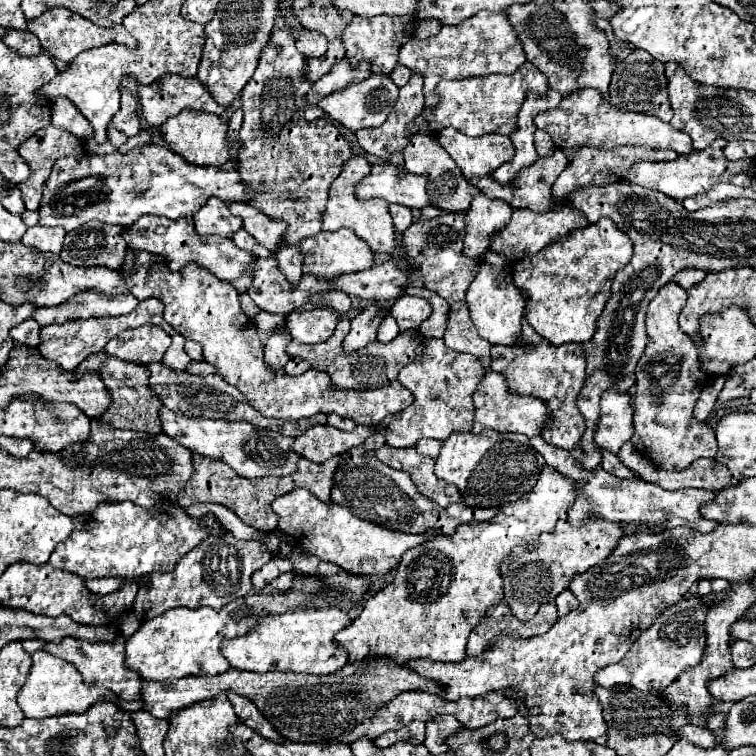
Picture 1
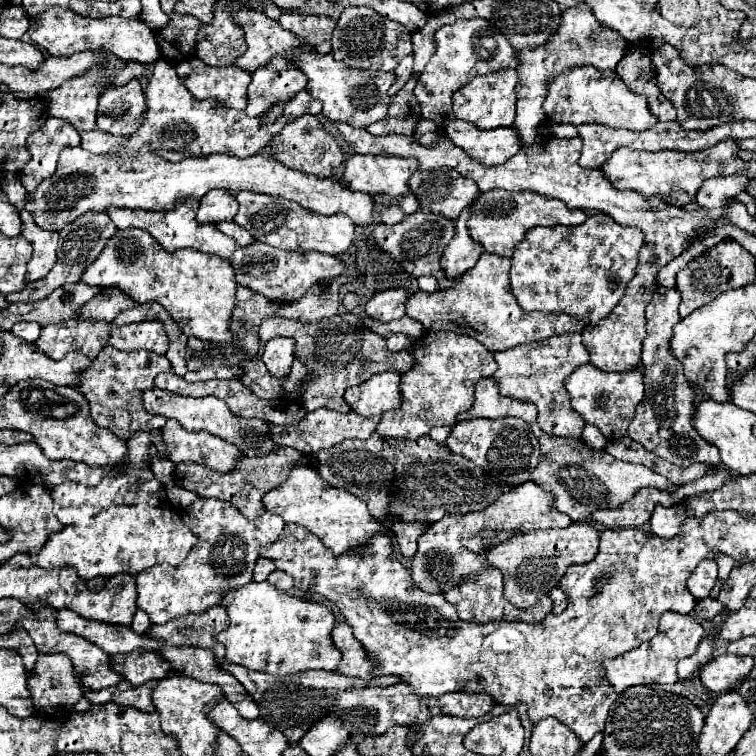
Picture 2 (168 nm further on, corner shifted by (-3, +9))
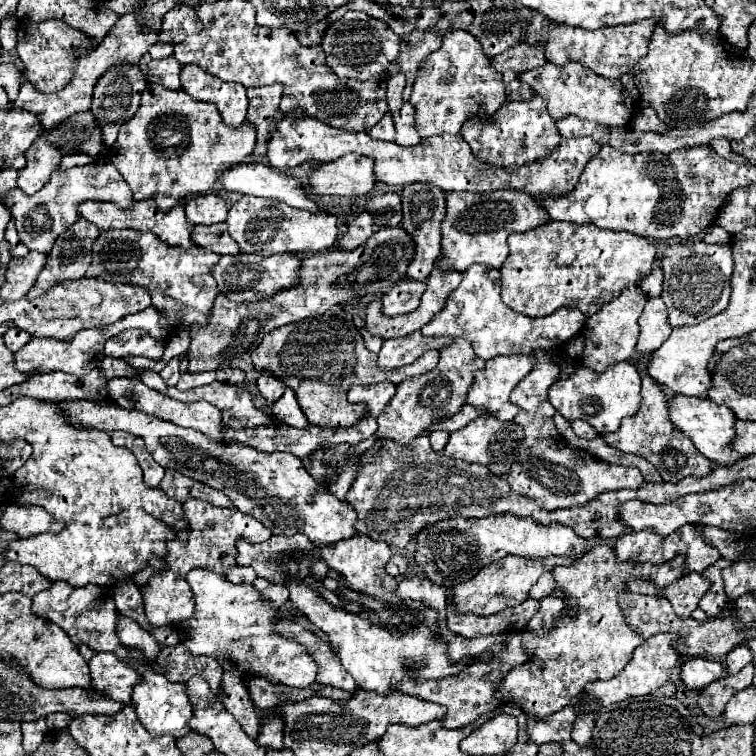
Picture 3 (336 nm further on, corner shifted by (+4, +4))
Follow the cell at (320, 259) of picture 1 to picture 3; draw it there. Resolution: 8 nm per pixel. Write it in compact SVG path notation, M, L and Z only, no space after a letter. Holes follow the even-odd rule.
M242 195L228 211L228 231L240 245L242 253L258 253L262 257L274 253L322 253L338 241L338 217L332 213L310 213L288 207L276 199Z

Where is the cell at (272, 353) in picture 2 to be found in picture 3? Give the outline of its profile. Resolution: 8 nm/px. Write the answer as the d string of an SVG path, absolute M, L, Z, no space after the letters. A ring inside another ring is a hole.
M262 371L258 377L258 389L262 393L262 397L268 401L268 405L272 405L286 389L286 385L282 383L282 379L274 379L274 375L270 375L270 371Z

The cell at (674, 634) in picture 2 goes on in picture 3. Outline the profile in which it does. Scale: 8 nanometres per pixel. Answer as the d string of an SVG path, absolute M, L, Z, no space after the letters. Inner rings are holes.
M660 633L660 635L654 635L654 637L646 639L646 641L634 651L630 663L628 663L614 679L594 681L594 683L586 685L584 695L582 695L582 703L598 699L598 701L606 707L606 705L616 703L616 701L624 701L624 699L638 697L638 695L648 695L648 693L652 693L654 689L662 687L664 683L668 683L668 679L670 679L674 667L682 661L682 655L678 653L678 649L674 649L674 643L676 643L676 641L680 641L680 635L674 635L674 633Z

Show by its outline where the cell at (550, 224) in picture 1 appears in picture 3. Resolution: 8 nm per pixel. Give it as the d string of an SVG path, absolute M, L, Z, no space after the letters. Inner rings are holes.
M492 191L492 193L448 193L446 217L442 221L442 269L466 271L474 263L500 269L508 257L508 235L514 231L530 231L546 223L546 211L524 191Z

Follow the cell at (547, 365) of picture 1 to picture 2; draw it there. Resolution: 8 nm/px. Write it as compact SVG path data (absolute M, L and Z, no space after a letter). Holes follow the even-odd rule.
M561 334L545 340L537 340L525 346L509 348L503 352L495 352L495 362L499 364L493 380L499 386L499 394L507 398L515 398L519 402L531 402L539 412L539 426L543 432L553 436L569 436L579 438L585 422L571 408L569 394L565 390L565 378L579 366L589 362L589 352L581 342L581 334Z

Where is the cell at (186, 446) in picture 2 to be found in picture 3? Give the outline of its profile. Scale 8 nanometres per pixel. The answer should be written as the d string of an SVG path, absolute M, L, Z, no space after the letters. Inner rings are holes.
M76 401L62 403L62 409L68 413L70 421L78 423L80 427L94 427L100 431L120 429L140 435L146 441L148 453L164 469L176 469L190 479L224 491L238 511L260 519L268 529L272 529L274 535L294 535L296 531L300 531L312 543L318 543L318 547L328 547L338 543L340 539L350 539L352 535L356 535L356 511L348 503L336 499L332 493L320 487L296 455L260 453L240 443L222 445L202 435L200 431L184 429L142 411L128 411L110 403L100 405L92 401Z

